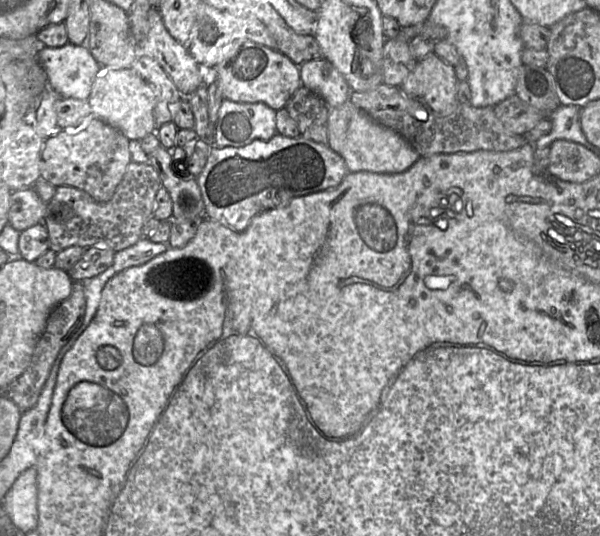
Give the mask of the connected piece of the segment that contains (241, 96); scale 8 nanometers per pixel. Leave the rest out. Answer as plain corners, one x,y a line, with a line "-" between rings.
235,40
221,48
213,71
223,99
239,103
262,102
275,111
284,108
301,85
299,66
278,50
251,40

